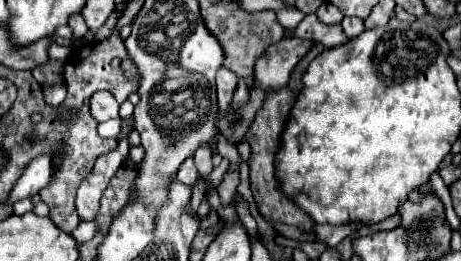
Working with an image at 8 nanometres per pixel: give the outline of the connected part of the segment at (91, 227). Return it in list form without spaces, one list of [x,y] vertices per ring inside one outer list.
[[[93,219],[93,221],[81,221],[79,227],[71,235],[77,239],[77,243],[85,243],[85,241],[93,239],[97,235],[97,231],[99,231],[99,227],[97,227],[97,223]]]

